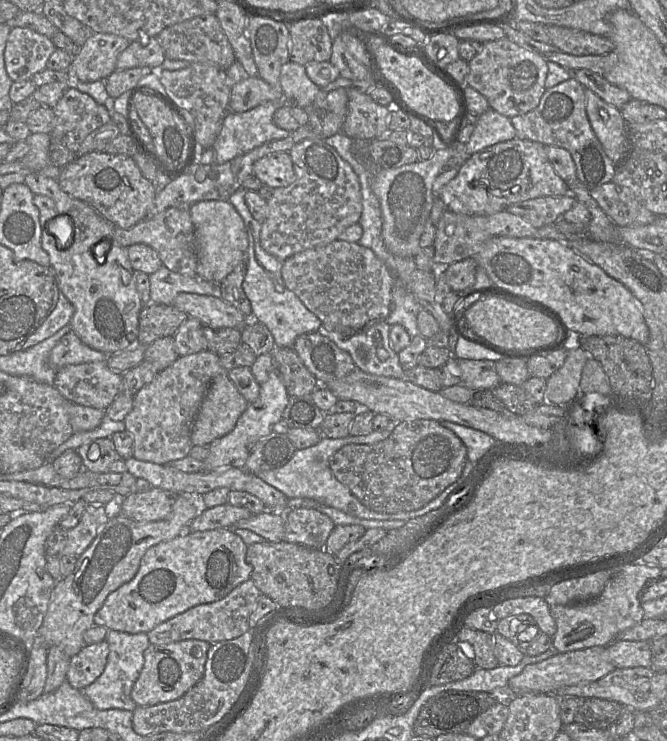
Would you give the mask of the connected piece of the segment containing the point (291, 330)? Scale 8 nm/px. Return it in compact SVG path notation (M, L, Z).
M240 188L228 200L242 217L249 241L247 270L242 287L251 303L252 318L264 324L270 330L274 338L275 347L293 347L298 336L317 332L322 322L303 304L294 292L285 286L281 275L282 261L262 248L260 242L262 225L250 213L245 201L245 193L246 190Z

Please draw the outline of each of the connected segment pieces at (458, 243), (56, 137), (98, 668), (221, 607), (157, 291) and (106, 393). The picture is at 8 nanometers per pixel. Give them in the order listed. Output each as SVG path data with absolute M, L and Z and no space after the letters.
M446 210L437 224L432 260L434 263L452 264L475 256L480 251L481 245L492 237L534 238L536 229L522 217L506 210L482 216L468 216Z
M69 87L52 108L55 126L50 132L49 156L51 164L63 168L78 158L78 150L85 138L111 121L107 108L75 87Z
M106 640L84 646L70 659L66 675L69 684L80 690L93 683L104 671L108 655Z
M250 578L236 586L224 598L194 606L157 625L147 633L149 641L151 644L163 645L182 640L198 639L215 644L237 638L250 629L249 617L255 609L260 595L260 590Z
M162 265L159 270L149 275L150 298L152 304L172 305L179 293L219 296L220 283L212 283L199 277L189 277L169 270Z
M106 362L67 365L56 371L54 386L70 402L106 410L121 392L122 374L111 370Z

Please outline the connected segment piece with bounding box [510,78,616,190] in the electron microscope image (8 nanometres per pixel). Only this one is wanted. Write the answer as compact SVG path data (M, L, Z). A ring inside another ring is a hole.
M570 78L546 89L534 110L511 117L510 121L515 129L516 138L561 147L569 151L579 181L589 190L612 181L616 165L606 155L592 130L585 108L585 88L576 79Z

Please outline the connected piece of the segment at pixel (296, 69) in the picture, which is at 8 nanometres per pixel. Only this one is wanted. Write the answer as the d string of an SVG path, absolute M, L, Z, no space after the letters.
M291 61L281 69L279 88L286 103L301 108L310 105L321 89L307 76L305 66Z

